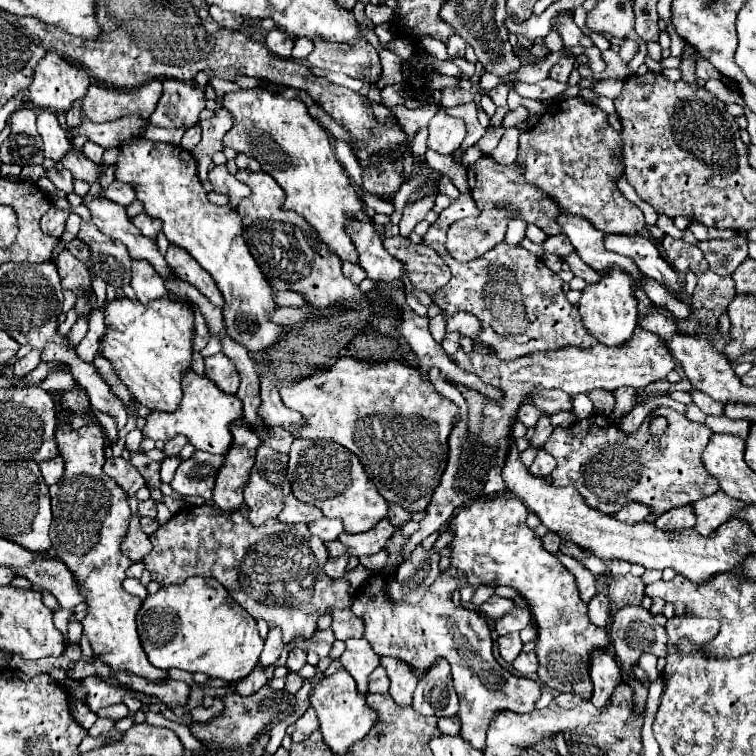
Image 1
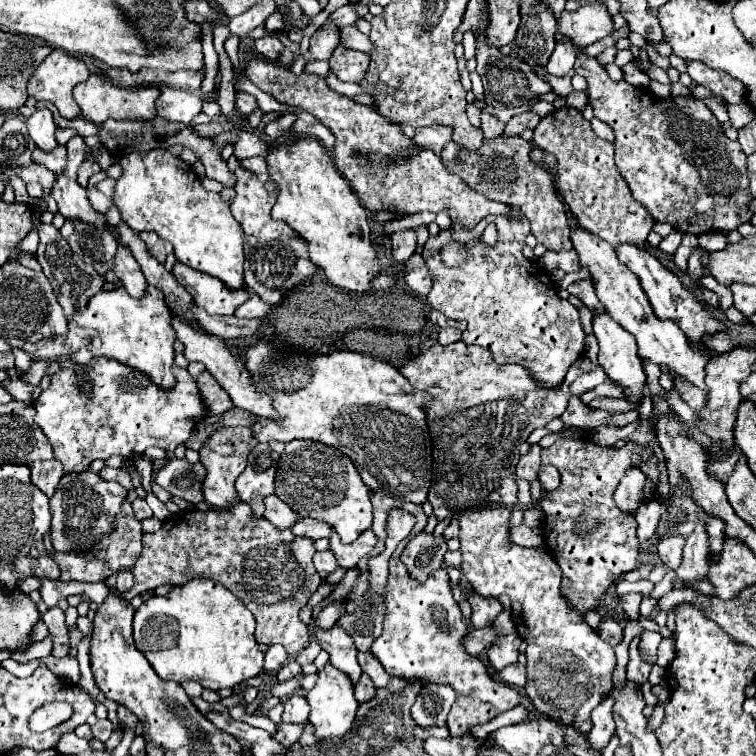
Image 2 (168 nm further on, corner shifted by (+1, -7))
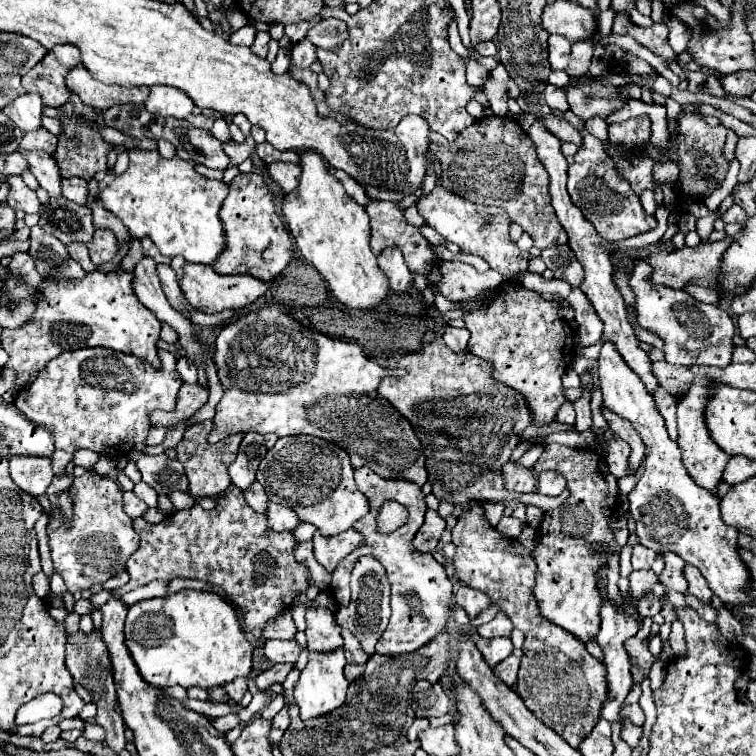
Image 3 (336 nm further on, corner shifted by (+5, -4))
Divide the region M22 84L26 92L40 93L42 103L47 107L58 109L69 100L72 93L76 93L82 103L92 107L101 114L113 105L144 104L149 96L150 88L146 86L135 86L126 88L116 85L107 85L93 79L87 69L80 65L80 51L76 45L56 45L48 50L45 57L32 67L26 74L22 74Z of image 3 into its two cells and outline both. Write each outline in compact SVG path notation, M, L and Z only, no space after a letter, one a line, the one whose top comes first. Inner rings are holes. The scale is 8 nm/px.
M56 45L35 67L21 75L23 87L26 92L40 93L47 107L58 109L72 95L65 83L65 74L79 64L80 51L76 45Z
M80 64L66 72L65 83L72 93L78 95L82 103L99 114L113 105L144 104L150 93L150 88L146 86L126 88L100 83Z

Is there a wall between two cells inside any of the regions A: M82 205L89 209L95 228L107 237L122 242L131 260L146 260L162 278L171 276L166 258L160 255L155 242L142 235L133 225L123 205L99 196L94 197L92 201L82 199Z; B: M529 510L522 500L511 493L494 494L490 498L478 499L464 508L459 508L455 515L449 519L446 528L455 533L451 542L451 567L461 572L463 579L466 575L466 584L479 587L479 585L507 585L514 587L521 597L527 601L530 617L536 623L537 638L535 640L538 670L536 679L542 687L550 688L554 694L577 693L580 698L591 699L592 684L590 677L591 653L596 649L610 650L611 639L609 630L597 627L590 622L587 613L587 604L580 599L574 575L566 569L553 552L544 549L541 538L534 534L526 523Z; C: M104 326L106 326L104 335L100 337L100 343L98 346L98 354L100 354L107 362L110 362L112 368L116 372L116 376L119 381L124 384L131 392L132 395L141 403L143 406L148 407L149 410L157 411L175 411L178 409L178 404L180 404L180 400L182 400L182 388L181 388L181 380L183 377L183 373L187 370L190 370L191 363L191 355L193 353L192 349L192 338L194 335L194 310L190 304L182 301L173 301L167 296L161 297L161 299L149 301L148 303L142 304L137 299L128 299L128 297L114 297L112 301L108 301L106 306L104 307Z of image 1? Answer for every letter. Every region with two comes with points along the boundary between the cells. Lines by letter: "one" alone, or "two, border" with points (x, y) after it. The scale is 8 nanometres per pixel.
A: one
B: one
C: one

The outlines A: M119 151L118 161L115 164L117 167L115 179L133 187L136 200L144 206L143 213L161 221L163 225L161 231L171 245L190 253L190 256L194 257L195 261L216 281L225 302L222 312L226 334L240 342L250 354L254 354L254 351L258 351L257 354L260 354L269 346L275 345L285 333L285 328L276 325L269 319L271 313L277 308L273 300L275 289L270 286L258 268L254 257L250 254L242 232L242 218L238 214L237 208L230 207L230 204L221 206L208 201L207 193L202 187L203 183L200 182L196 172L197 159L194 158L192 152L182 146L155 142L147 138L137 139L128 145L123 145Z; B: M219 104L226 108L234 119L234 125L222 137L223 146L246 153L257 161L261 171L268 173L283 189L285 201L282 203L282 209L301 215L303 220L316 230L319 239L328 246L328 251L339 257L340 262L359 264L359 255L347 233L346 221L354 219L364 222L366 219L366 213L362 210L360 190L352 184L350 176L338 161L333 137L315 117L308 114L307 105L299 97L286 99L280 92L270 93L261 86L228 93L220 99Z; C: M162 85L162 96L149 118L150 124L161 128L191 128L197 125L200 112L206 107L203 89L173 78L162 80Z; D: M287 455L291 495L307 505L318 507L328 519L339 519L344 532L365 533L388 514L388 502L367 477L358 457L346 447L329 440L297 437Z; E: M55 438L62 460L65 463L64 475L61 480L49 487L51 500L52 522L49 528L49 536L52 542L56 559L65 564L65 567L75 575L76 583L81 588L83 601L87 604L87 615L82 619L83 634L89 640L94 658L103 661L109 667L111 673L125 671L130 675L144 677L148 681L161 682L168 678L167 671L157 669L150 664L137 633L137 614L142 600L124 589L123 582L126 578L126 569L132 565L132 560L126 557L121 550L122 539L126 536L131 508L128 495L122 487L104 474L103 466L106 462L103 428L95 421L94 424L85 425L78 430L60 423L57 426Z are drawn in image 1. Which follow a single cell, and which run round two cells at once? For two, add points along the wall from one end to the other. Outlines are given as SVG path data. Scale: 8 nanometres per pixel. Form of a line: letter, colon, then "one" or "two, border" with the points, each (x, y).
A: one
B: one
C: one
D: one
E: one

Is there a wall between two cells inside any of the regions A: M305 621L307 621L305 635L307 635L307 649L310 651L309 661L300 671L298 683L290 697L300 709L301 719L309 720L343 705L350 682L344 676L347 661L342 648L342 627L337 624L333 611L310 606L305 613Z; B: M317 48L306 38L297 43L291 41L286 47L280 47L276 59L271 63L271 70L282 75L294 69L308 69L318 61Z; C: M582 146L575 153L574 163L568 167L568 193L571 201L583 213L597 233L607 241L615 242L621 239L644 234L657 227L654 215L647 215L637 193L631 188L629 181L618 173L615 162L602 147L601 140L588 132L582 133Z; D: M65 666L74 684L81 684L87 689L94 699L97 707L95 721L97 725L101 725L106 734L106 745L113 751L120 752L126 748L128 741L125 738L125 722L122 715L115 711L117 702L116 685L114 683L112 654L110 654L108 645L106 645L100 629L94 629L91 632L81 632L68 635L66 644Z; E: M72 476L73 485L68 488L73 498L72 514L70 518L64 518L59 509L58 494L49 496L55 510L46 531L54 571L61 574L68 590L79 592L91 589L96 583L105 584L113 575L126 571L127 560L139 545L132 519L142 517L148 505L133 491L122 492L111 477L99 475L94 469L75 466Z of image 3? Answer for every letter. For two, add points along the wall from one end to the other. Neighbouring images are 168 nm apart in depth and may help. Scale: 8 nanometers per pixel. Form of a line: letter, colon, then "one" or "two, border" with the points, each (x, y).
A: two, border (341, 648), (325, 652), (310, 652)
B: two, border (297, 43), (288, 54), (290, 64), (287, 69), (289, 71)
C: one
D: one
E: two, border (122, 492), (122, 509), (131, 519)

